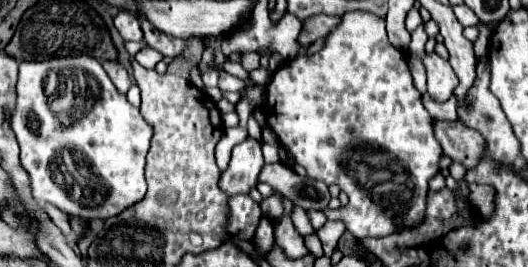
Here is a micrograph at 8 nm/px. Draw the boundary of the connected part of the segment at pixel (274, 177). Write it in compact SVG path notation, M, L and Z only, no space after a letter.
M284 163L266 165L260 173L260 181L272 185L286 199L290 199L296 207L302 207L306 211L310 209L322 211L330 201L326 183L310 179L310 177L300 177Z

